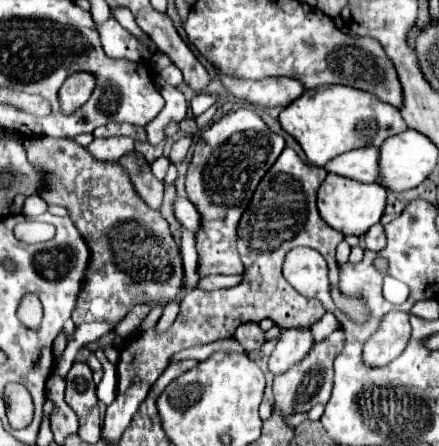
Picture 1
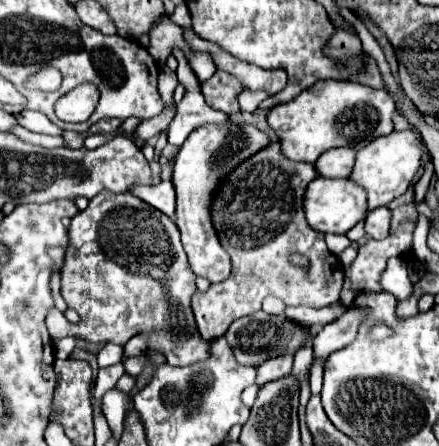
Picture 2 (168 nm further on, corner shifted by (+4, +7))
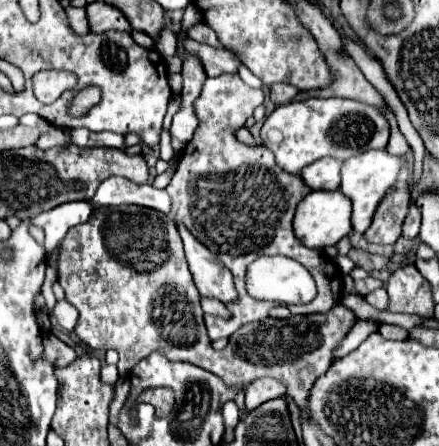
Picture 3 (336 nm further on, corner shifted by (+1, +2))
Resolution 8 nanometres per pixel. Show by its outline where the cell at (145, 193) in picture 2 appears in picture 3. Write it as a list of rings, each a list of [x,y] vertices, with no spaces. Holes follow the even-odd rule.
[[[107,177],[99,185],[93,197],[93,203],[95,207],[111,207],[111,205],[123,205],[123,203],[141,205],[161,213],[169,213],[171,209],[171,201],[165,189],[155,189],[149,183],[139,185],[123,177]]]

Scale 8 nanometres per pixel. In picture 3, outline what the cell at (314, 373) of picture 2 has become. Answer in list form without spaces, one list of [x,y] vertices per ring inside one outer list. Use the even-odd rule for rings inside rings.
[[[359,319],[355,323],[355,327],[349,331],[349,335],[343,339],[343,343],[337,347],[335,357],[343,357],[345,353],[351,353],[371,331],[377,331],[377,327],[379,327],[379,323],[375,323],[375,321],[363,321],[363,319]]]

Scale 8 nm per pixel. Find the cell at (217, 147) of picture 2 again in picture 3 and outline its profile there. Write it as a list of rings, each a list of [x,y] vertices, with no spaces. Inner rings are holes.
[[[179,225],[179,233],[185,245],[185,255],[191,275],[195,279],[201,297],[213,297],[219,299],[221,303],[229,303],[237,299],[237,291],[229,269],[225,269],[225,265],[209,249],[205,249],[205,245],[201,245],[185,229],[185,225]]]

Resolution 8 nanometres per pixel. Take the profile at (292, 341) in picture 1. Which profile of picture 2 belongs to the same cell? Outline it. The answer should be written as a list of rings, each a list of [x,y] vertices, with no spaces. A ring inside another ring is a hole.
[[[278,356],[278,358],[270,358],[266,360],[264,364],[258,366],[258,378],[256,378],[256,384],[262,386],[266,382],[272,382],[272,380],[278,380],[282,376],[288,376],[292,372],[292,364],[294,364],[294,358],[292,356]]]

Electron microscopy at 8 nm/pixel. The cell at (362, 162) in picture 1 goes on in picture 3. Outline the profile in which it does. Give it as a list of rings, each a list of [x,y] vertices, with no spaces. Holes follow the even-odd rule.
[[[323,157],[317,159],[315,163],[311,163],[309,167],[305,167],[299,175],[305,181],[305,185],[309,185],[311,191],[323,189],[323,191],[335,191],[339,189],[341,183],[341,161],[333,159],[333,157]]]

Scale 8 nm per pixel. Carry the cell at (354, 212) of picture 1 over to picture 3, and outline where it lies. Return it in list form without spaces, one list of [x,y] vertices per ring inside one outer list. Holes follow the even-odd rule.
[[[311,191],[301,205],[297,205],[297,213],[293,217],[293,231],[297,239],[311,249],[325,249],[335,245],[341,237],[351,231],[351,203],[341,191]]]

